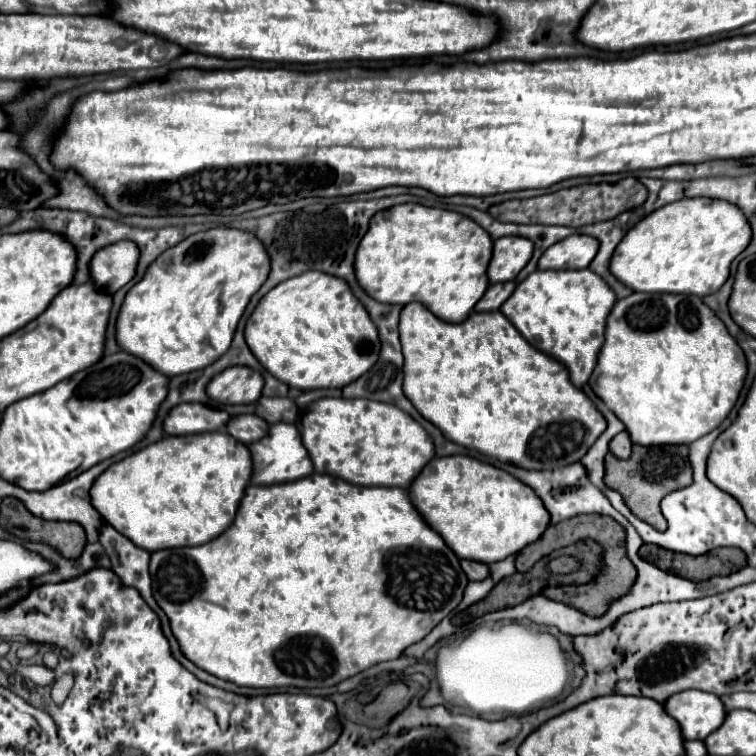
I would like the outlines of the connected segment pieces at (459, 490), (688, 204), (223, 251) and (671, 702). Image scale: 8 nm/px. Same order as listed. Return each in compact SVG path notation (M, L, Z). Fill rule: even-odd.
M450 455L450 457L434 457L418 475L414 483L410 483L410 499L412 505L418 507L422 519L444 539L448 547L460 557L460 559L472 559L480 563L496 563L506 559L508 555L514 555L522 551L526 545L534 543L544 529L548 527L550 515L544 509L544 505L538 501L536 493L508 475L506 471L482 463L478 459L466 457L466 455Z
M706 197L682 199L638 221L618 243L610 259L610 271L632 291L706 297L724 285L730 263L746 249L750 237L750 225L736 205Z
M210 229L186 237L178 245L164 251L144 273L144 277L126 293L116 321L116 343L130 355L140 355L144 363L156 367L166 377L190 373L214 363L222 357L234 337L234 329L250 301L270 273L270 259L262 243L238 229Z
M682 691L664 703L666 713L678 721L684 739L706 739L726 717L722 701L704 691Z

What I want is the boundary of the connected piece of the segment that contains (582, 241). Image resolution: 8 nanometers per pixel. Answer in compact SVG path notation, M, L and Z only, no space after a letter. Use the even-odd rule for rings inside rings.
M570 235L546 249L538 269L586 269L598 253L598 245L598 239L590 235Z

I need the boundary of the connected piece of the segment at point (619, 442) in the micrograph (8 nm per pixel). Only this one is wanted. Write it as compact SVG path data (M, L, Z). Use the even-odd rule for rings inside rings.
M626 431L618 433L610 441L610 451L612 451L612 455L618 455L618 459L628 459L630 457L630 449L632 449L632 441L630 441Z

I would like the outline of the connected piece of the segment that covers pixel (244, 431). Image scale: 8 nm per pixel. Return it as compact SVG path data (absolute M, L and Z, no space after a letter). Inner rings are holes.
M236 415L236 417L230 417L224 431L234 439L238 439L240 443L248 445L262 439L262 435L266 435L268 423L258 415Z

